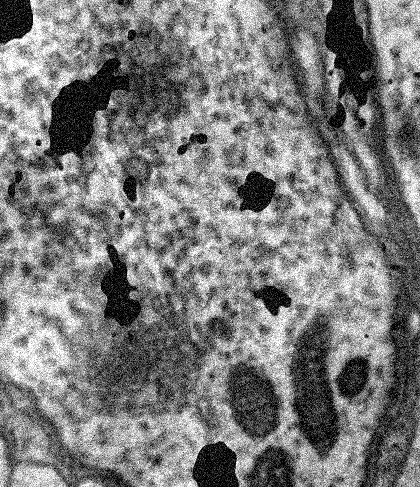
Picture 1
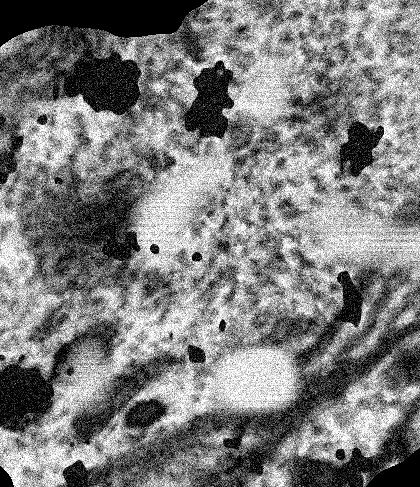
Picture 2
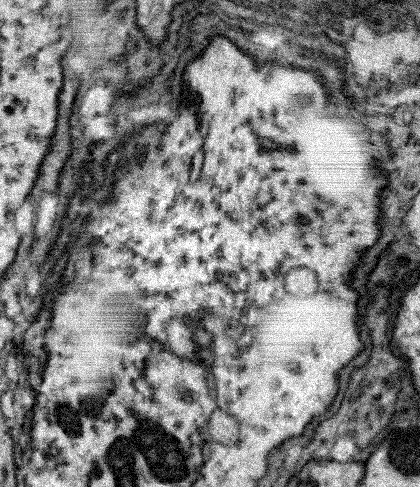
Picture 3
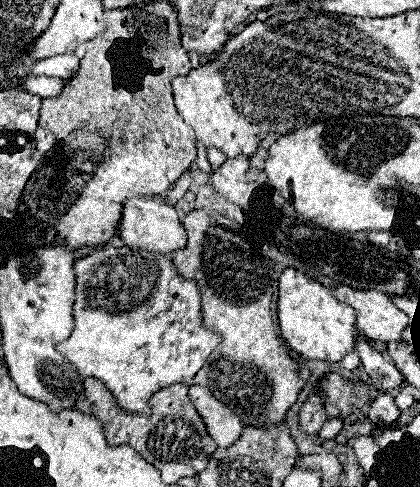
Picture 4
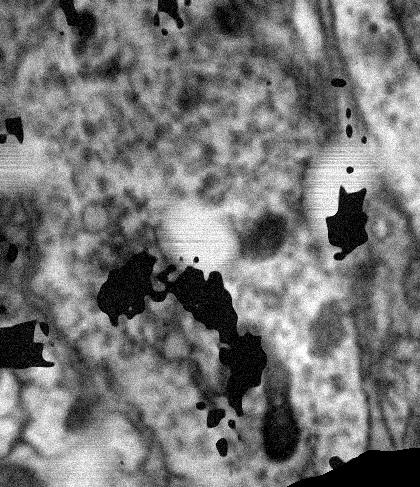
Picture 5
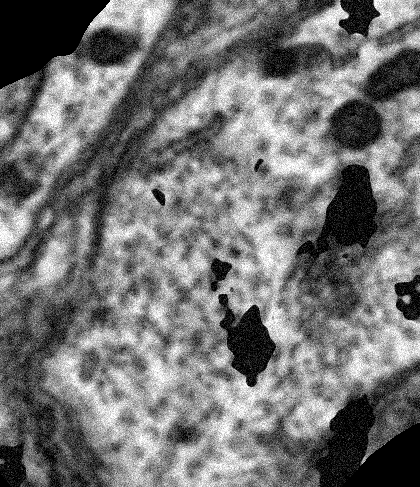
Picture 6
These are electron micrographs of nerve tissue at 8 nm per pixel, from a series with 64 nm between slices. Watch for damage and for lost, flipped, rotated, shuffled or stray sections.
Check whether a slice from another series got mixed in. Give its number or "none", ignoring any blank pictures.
4

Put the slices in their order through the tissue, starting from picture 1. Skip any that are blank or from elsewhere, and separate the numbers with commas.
1, 2, 6, 5, 3

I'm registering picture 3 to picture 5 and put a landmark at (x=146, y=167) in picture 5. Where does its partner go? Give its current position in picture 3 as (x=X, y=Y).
(x=234, y=233)

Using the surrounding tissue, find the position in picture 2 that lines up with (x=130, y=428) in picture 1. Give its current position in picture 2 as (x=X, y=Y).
(x=16, y=253)

